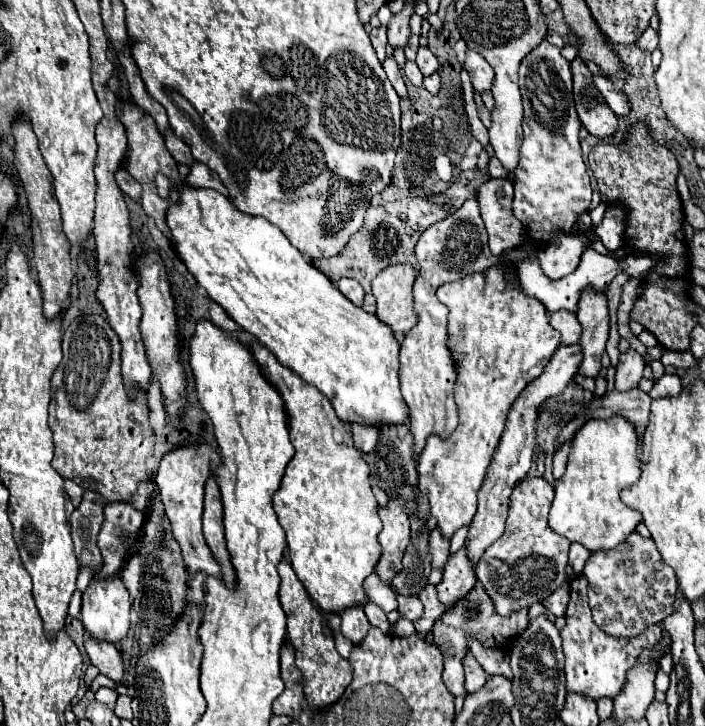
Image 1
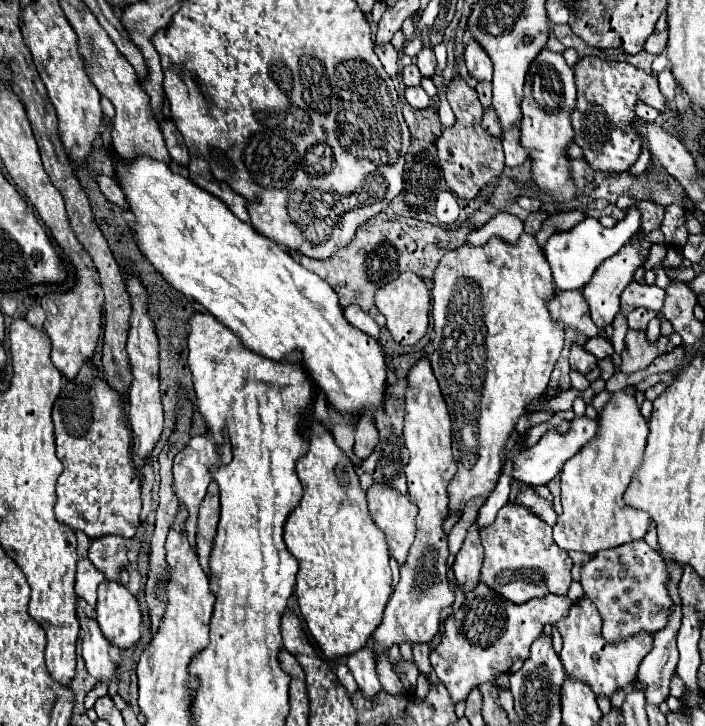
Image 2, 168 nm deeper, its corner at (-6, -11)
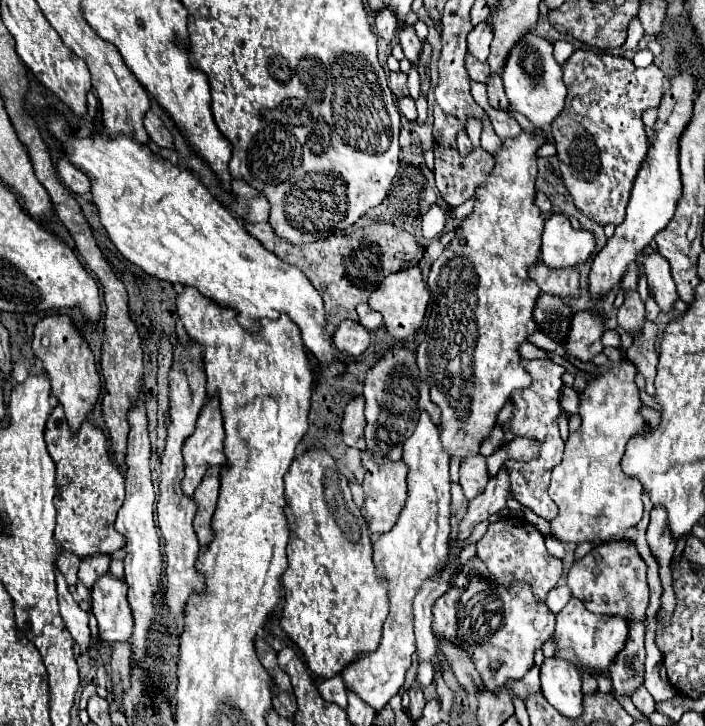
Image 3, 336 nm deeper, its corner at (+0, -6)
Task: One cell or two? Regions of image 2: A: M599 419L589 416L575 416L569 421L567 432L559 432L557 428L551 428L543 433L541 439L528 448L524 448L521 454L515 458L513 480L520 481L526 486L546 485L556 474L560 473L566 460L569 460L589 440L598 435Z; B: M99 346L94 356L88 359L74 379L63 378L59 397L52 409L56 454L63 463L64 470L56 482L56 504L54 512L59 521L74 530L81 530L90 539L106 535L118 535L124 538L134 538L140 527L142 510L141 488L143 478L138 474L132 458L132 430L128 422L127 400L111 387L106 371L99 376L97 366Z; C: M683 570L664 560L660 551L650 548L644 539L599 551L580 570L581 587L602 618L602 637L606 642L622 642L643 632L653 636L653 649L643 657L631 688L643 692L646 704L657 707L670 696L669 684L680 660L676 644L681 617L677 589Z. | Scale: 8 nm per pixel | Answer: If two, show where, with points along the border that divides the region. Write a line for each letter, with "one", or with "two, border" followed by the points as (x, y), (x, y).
A: one
B: one
C: two, border (666, 561), (669, 576), (667, 586), (673, 607), (669, 612), (666, 626), (652, 635)

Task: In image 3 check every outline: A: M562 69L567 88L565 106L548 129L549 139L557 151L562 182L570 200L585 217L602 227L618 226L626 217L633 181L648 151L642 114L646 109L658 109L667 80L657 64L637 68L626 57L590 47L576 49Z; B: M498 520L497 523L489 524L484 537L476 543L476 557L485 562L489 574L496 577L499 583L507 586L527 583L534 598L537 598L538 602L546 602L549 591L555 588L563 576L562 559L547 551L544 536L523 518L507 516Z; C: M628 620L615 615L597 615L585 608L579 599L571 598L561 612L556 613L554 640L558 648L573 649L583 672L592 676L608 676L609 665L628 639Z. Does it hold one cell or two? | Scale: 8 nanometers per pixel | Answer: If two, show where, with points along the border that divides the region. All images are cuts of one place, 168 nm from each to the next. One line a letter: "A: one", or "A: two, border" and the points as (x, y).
A: one
B: one
C: one

